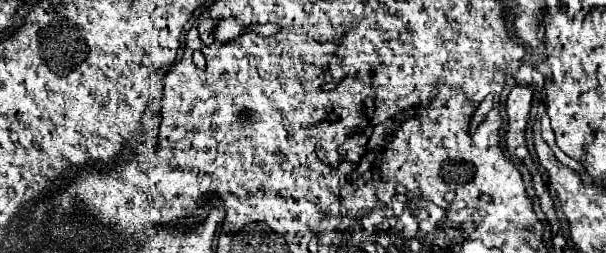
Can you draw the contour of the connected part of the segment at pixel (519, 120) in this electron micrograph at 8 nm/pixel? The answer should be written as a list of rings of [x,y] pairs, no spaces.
[[[516,86],[506,102],[508,110],[508,132],[506,132],[506,144],[508,150],[514,152],[516,146],[524,144],[526,124],[530,116],[530,102],[532,102],[532,90],[526,86]]]

